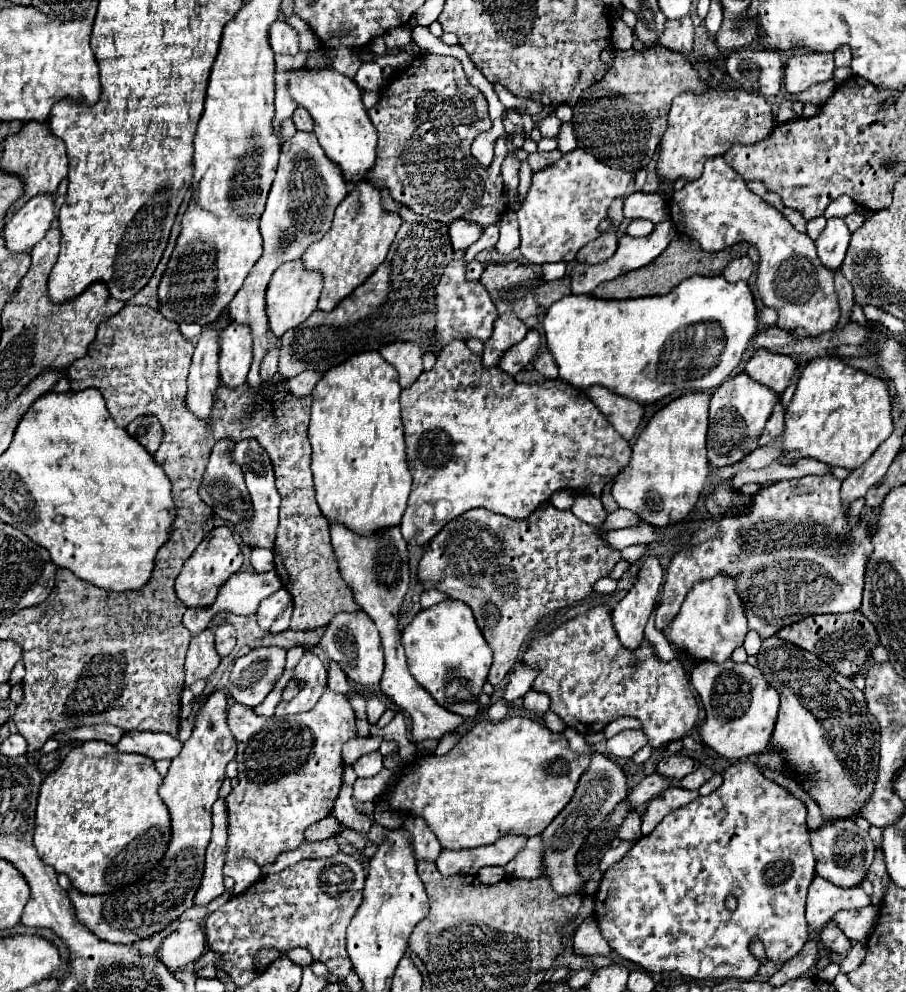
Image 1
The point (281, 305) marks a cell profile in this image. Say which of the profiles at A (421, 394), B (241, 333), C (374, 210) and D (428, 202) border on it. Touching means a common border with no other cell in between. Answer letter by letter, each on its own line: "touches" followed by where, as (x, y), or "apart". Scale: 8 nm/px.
A: apart
B: apart
C: touches (319, 275)
D: apart

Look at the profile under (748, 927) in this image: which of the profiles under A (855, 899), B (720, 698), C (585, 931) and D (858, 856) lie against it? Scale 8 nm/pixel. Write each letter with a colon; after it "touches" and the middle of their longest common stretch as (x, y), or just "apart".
A: touches (805, 906)
B: touches (744, 758)
C: touches (600, 933)
D: touches (813, 853)

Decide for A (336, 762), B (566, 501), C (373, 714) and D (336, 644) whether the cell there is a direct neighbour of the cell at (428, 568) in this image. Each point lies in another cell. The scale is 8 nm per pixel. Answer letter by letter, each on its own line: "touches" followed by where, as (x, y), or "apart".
A: apart
B: touches (558, 508)
C: apart
D: apart

